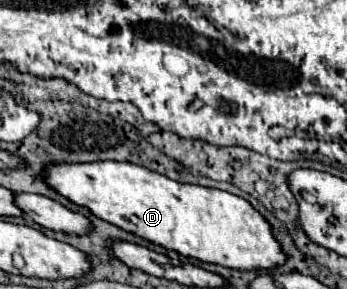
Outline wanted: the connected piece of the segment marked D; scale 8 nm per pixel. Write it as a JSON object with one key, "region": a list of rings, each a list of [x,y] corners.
{"region":[[[89,162],[49,166],[45,182],[71,202],[89,208],[97,218],[103,218],[127,232],[133,232],[149,242],[155,242],[167,250],[175,250],[199,262],[219,264],[233,270],[271,270],[283,266],[287,260],[287,254],[275,240],[273,228],[265,220],[265,216],[259,210],[255,210],[249,200],[217,188],[175,182],[167,176],[161,176],[153,170],[147,170],[131,162]]]}

